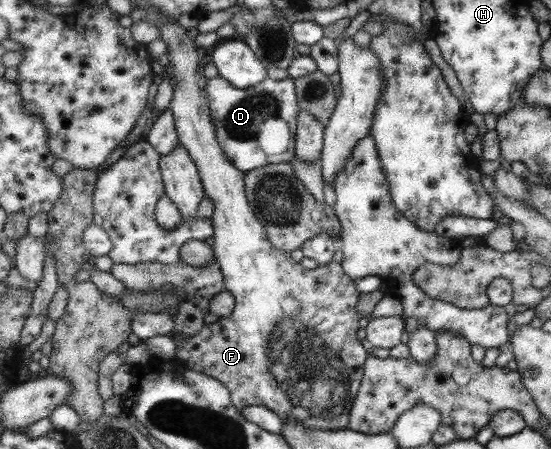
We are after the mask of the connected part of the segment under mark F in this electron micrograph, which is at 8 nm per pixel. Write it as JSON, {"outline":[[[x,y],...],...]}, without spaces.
{"outline":[[[161,21],[157,29],[159,40],[167,48],[168,65],[173,72],[171,77],[176,82],[168,108],[174,117],[178,144],[187,151],[197,169],[204,197],[211,200],[212,214],[209,218],[212,223],[213,257],[222,275],[223,290],[234,300],[234,308],[228,316],[202,325],[189,337],[173,334],[173,359],[194,372],[220,380],[231,392],[231,402],[238,409],[257,404],[270,409],[283,423],[293,422],[314,430],[347,428],[350,409],[363,377],[363,361],[368,358],[359,339],[355,337],[355,331],[359,329],[356,311],[356,304],[360,302],[359,289],[337,262],[330,261],[307,271],[299,262],[291,261],[289,253],[283,253],[283,250],[270,244],[264,226],[251,210],[244,194],[244,173],[227,161],[216,140],[205,93],[206,78],[199,65],[194,41],[189,39],[187,30],[179,27],[176,21]]]}

